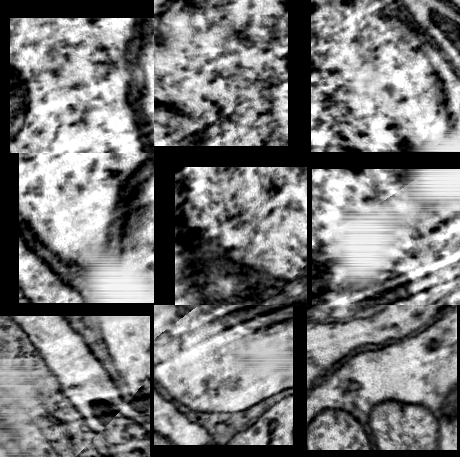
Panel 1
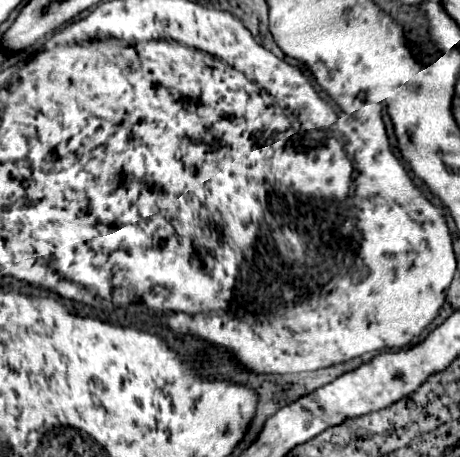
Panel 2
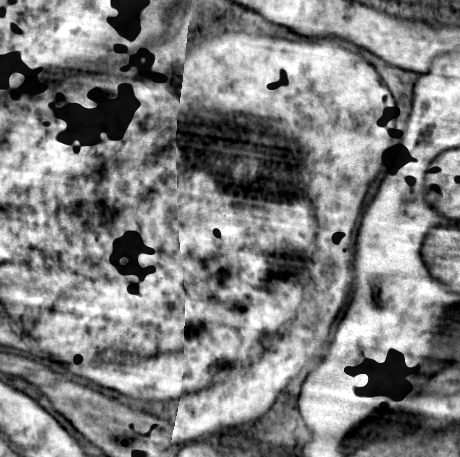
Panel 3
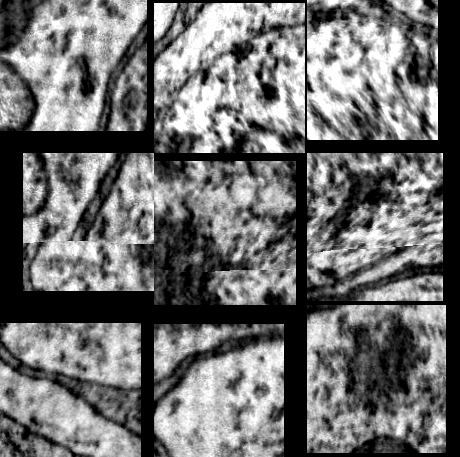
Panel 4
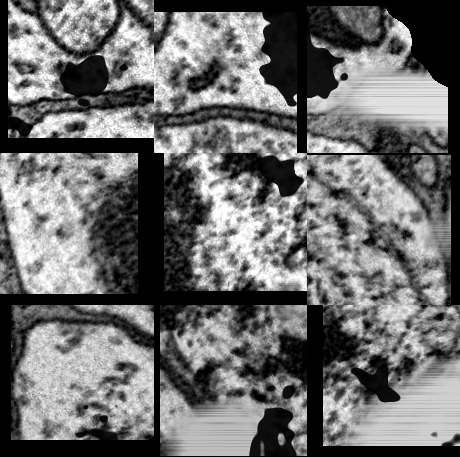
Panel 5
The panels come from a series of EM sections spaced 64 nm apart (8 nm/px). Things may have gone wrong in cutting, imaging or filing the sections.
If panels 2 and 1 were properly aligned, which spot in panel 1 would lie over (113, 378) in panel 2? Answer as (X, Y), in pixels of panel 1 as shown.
(93, 134)

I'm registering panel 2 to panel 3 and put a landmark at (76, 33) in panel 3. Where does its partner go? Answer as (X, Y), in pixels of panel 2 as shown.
(145, 361)

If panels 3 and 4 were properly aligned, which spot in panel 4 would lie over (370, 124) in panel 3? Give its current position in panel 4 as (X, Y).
(56, 255)

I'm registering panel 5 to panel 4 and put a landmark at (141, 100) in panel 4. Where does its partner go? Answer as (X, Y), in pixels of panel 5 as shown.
(225, 145)

